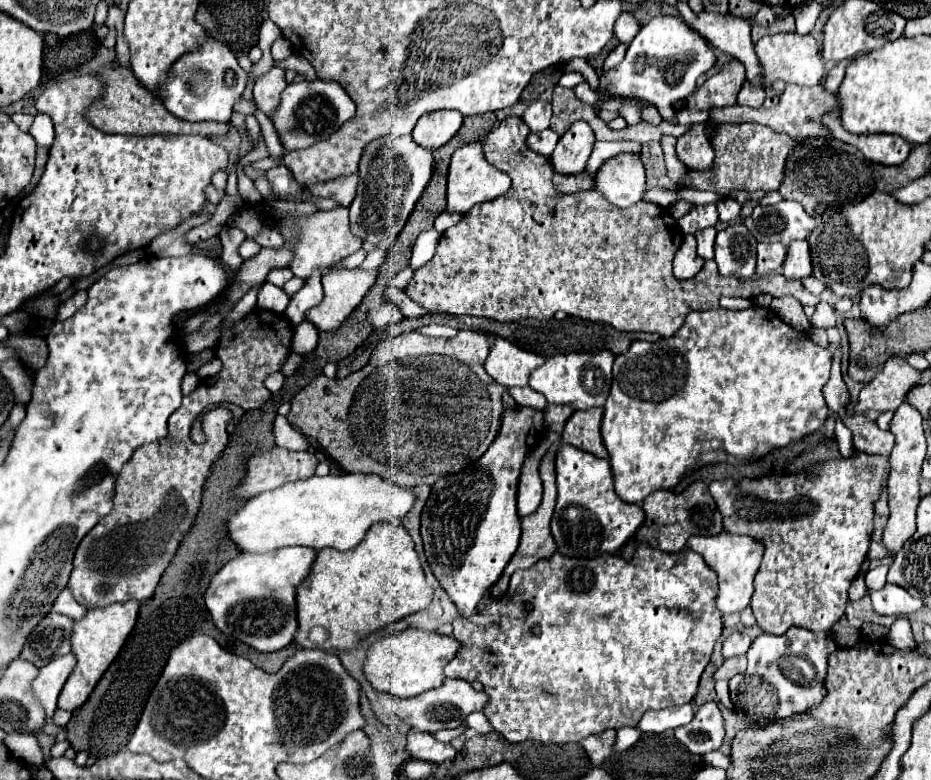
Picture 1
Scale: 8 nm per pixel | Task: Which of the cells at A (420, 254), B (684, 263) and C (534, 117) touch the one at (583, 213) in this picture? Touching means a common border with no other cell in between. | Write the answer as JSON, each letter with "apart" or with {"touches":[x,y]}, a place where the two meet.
{"A":{"touches":[432,256]},"B":{"touches":[672,264]},"C":{"touches":[526,124]}}

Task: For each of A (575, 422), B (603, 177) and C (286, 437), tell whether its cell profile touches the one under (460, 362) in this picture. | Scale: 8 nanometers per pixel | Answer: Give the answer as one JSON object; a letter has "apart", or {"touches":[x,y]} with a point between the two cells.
{"A":"apart","B":"apart","C":{"touches":[298,429]}}

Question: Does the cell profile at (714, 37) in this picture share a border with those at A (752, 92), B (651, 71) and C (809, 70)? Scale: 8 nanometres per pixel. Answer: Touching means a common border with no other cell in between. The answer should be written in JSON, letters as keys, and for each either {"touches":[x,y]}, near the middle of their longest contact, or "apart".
{"A":{"touches":[753,83]},"B":{"touches":[697,31]},"C":{"touches":[759,65]}}

